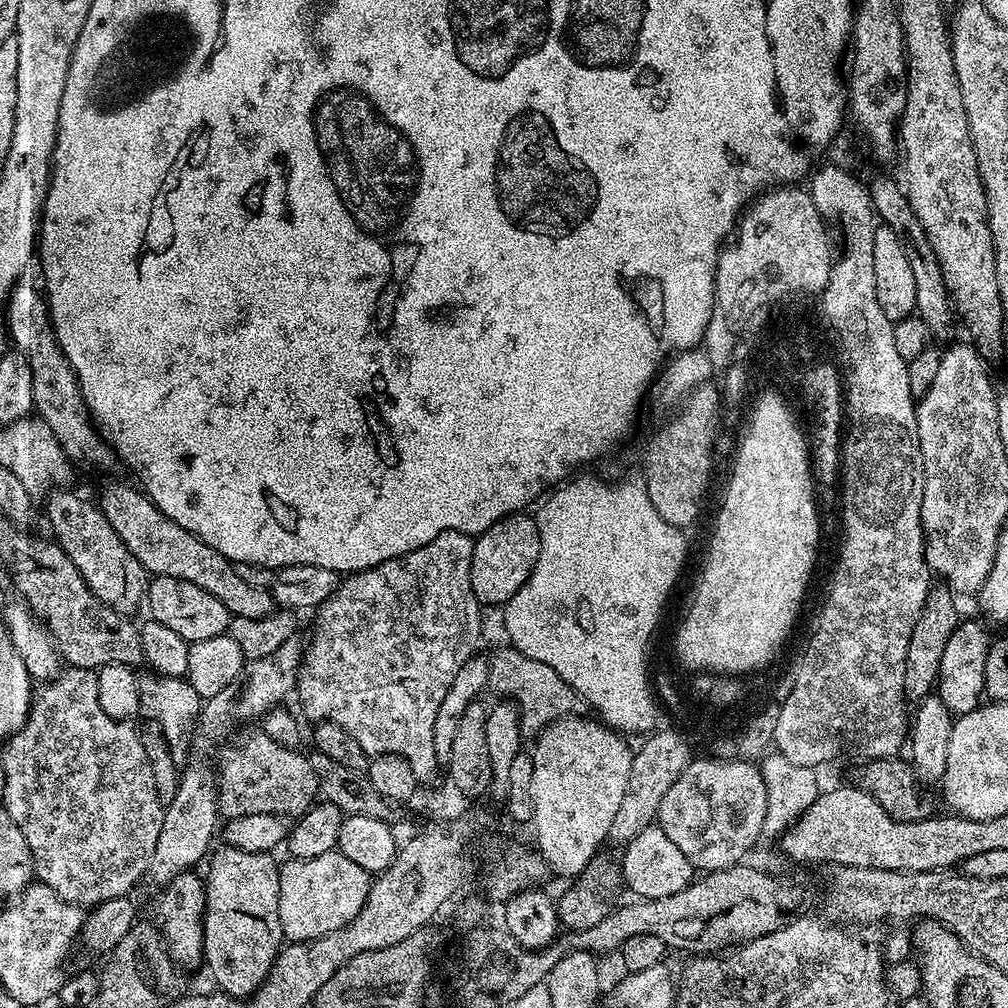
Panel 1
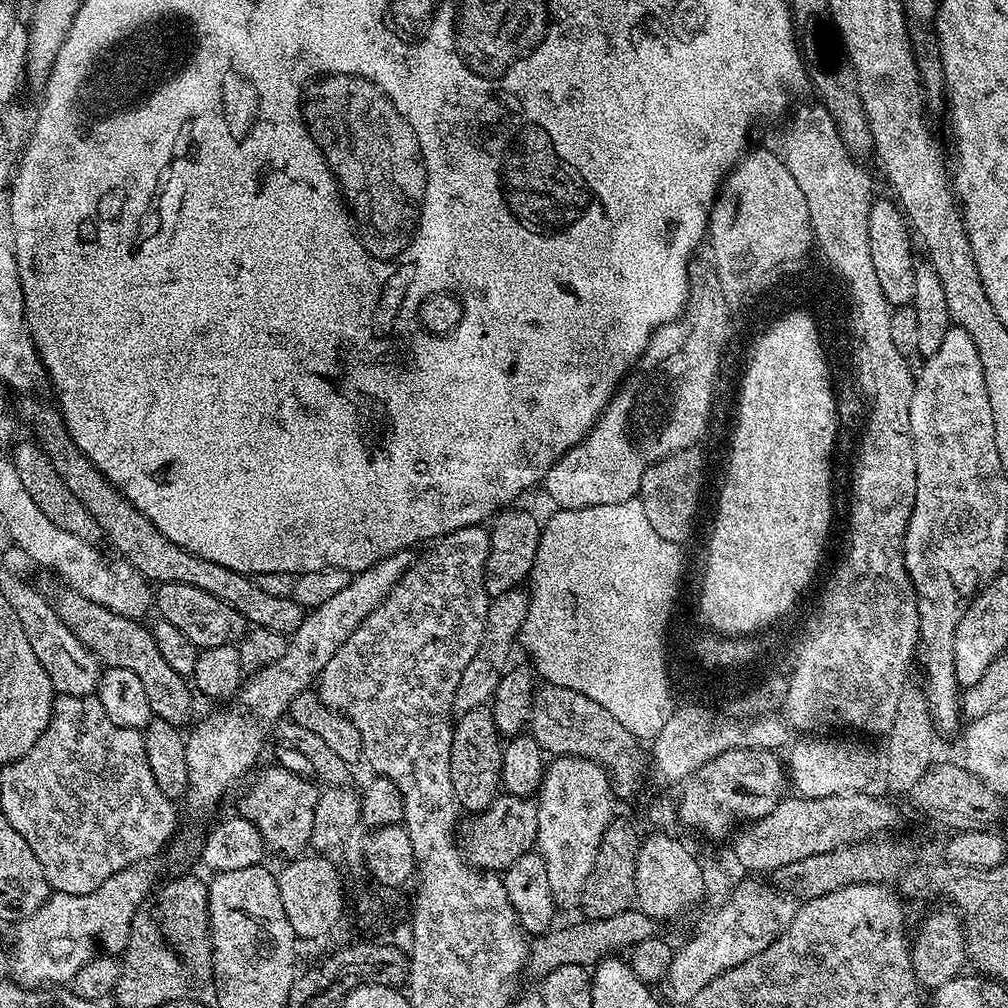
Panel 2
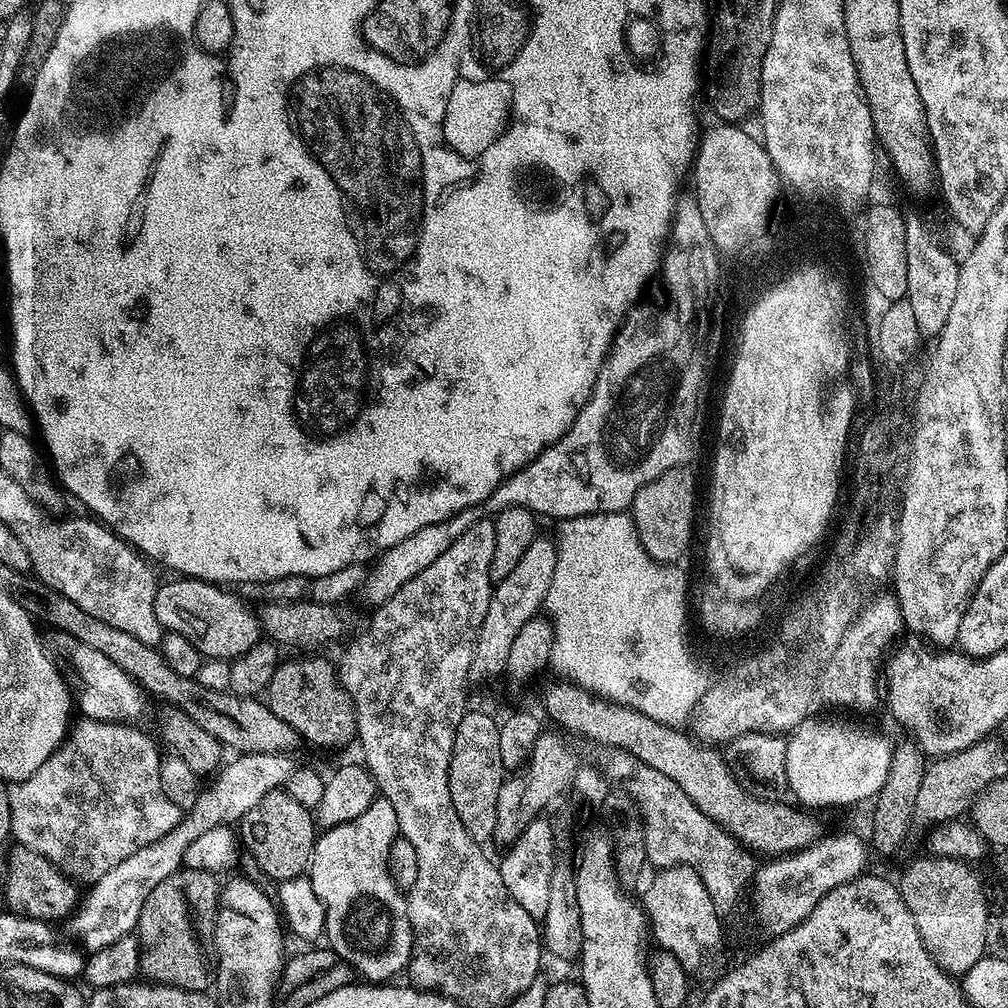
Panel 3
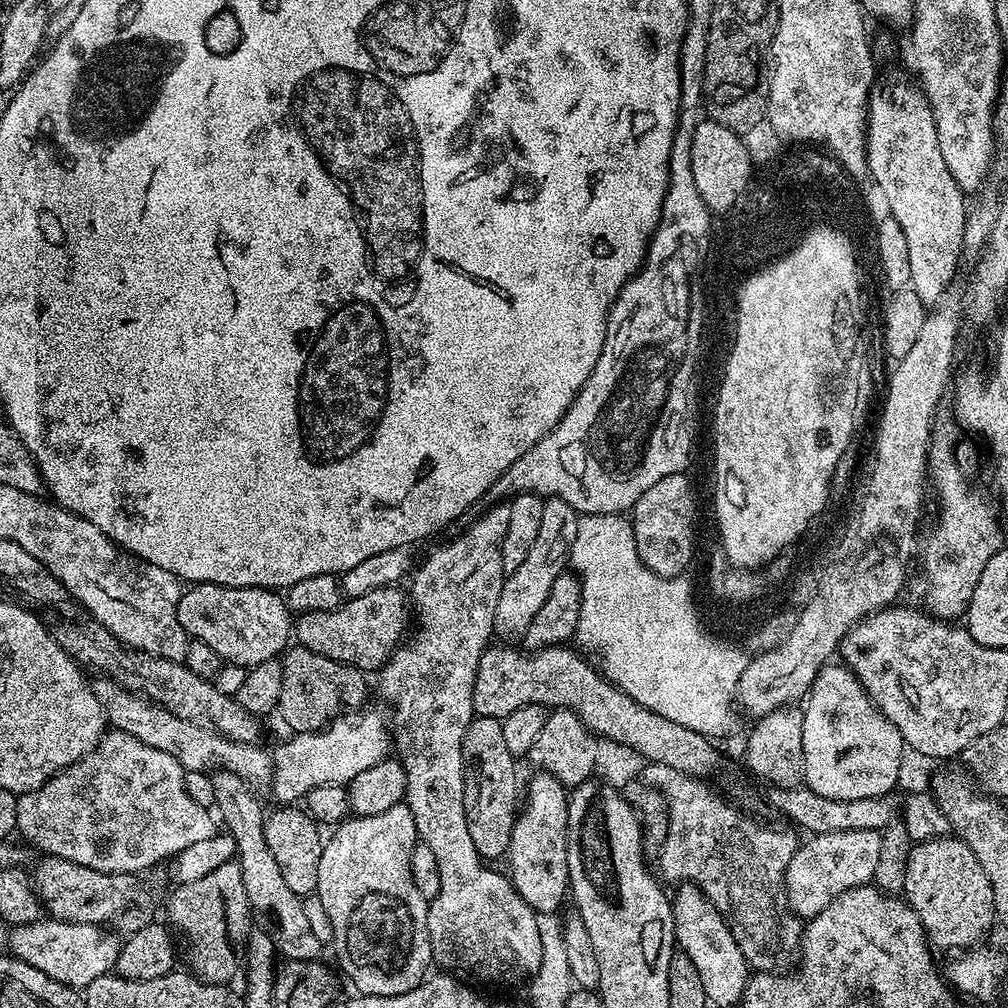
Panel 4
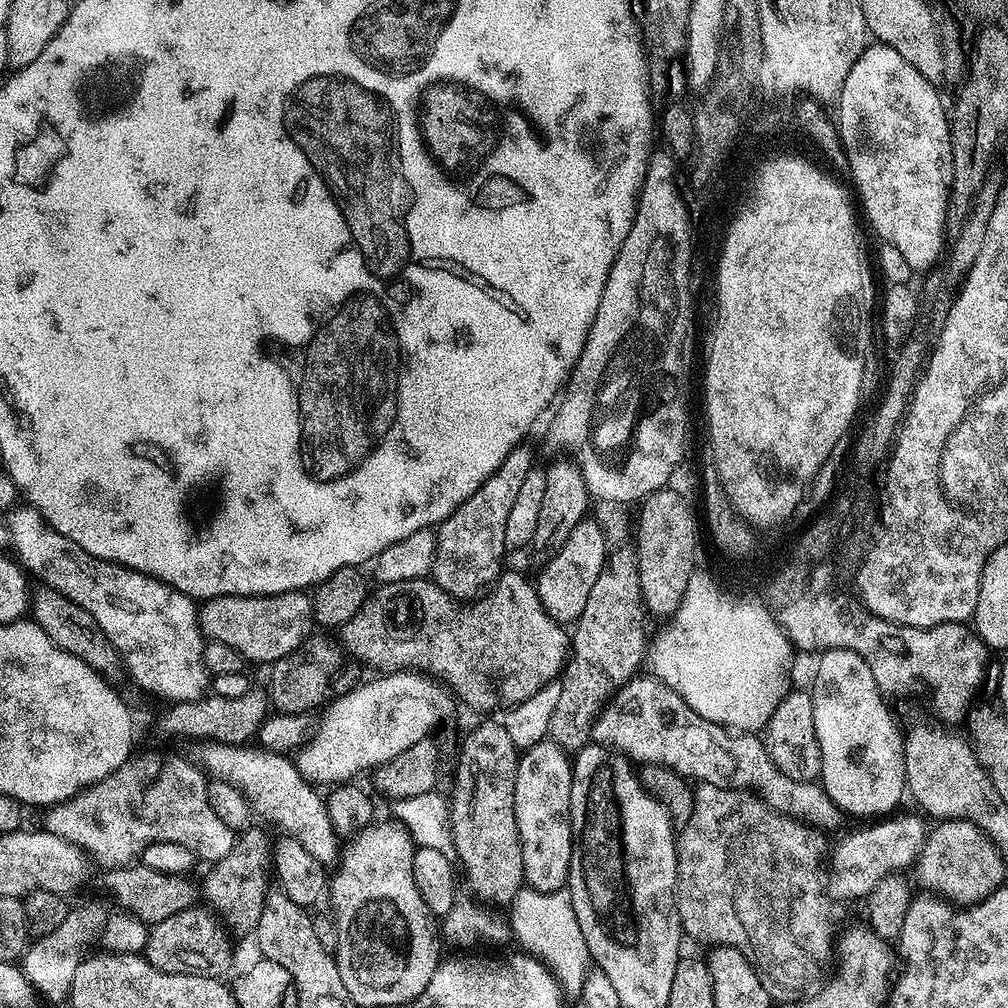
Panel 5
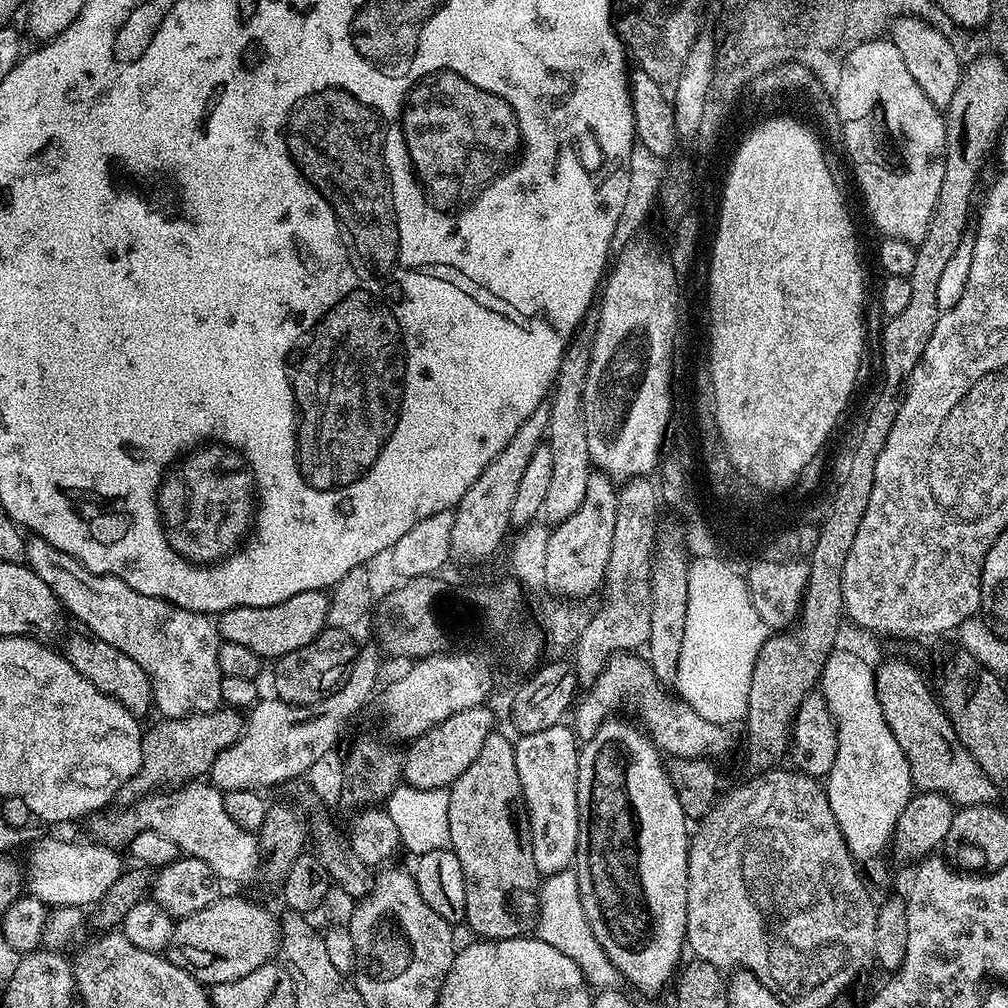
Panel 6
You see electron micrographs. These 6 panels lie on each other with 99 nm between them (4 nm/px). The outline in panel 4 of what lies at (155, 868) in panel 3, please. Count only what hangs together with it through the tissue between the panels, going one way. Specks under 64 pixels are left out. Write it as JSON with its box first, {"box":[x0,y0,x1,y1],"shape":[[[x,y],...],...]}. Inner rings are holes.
{"box":[270,709,390,802],"shape":[[[374,709],[348,710],[319,732],[295,733],[285,744],[271,749],[270,789],[280,802],[296,802],[314,788],[328,784],[347,785],[362,770],[380,763],[390,752],[390,728],[386,716]]]}

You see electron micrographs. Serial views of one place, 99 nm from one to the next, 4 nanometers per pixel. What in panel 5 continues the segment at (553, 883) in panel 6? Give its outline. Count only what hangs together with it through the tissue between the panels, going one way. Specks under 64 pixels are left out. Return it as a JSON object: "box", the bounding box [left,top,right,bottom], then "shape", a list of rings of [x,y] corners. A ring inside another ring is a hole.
{"box":[510,887,590,1002],"shape":[[[522,887],[514,894],[510,905],[510,932],[521,944],[527,955],[540,961],[552,973],[560,985],[560,991],[574,1002],[580,1000],[582,982],[590,967],[590,957],[586,938],[582,938],[582,926],[578,926],[578,914],[574,914],[572,899],[567,890],[539,892],[530,887]]]}

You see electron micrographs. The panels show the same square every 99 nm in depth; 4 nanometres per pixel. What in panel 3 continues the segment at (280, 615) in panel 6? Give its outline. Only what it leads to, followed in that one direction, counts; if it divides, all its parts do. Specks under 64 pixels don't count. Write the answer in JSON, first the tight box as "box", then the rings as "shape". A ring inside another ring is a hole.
{"box":[156,578,262,654],"shape":[[[196,578],[184,579],[188,580],[168,580],[165,584],[163,581],[157,585],[156,609],[161,625],[169,624],[174,626],[174,630],[182,630],[182,634],[186,634],[186,638],[190,638],[190,642],[198,645],[205,654],[239,654],[261,639],[262,629],[259,622],[239,599],[235,600],[215,583],[201,582]]]}

